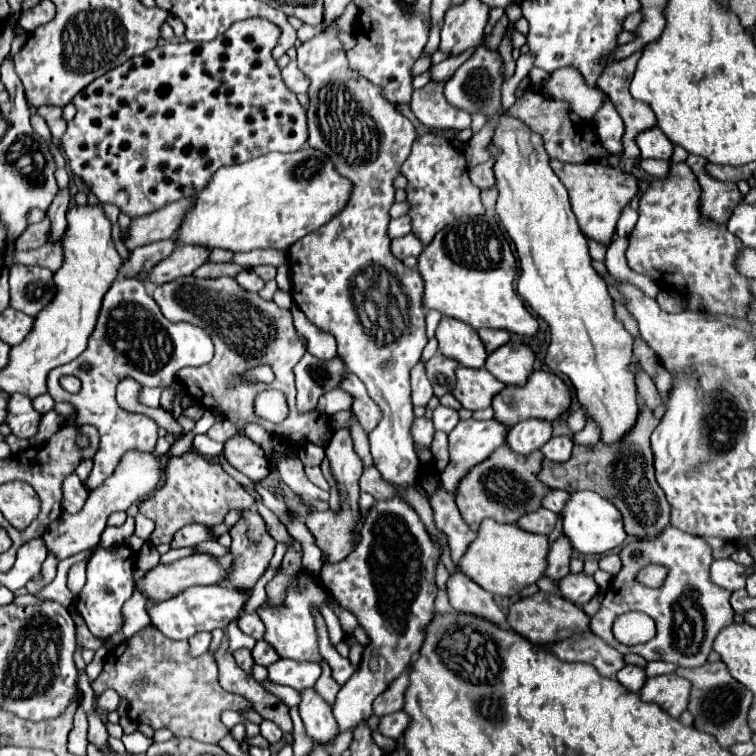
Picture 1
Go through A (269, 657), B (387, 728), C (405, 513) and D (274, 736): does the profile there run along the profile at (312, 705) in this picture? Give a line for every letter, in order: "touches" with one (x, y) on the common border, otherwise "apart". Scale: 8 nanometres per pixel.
A: apart
B: apart
C: touches (335, 720)
D: apart

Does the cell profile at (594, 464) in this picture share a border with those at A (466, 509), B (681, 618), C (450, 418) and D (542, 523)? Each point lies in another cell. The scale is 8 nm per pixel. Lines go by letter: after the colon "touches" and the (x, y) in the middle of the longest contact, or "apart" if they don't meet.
A: touches (541, 479)
B: touches (653, 537)
C: apart
D: apart

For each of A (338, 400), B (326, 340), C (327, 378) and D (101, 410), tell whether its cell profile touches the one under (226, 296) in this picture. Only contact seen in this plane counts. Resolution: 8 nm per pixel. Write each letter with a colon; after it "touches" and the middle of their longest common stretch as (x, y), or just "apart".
A: touches (322, 413)
B: touches (292, 320)
C: touches (295, 405)
D: touches (191, 324)

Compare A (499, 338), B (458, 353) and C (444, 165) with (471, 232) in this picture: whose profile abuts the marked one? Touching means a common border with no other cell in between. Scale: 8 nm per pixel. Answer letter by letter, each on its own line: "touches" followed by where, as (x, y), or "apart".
A: touches (496, 328)
B: touches (461, 320)
C: touches (447, 225)

